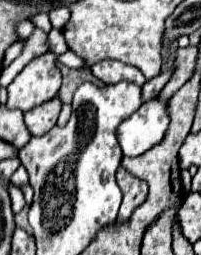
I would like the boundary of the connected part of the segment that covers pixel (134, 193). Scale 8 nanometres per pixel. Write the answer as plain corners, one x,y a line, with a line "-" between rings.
122,166
116,172
116,182
124,194
124,200
122,200
116,221
117,224
122,224
130,218
132,210
144,202
148,188
140,178
134,178

